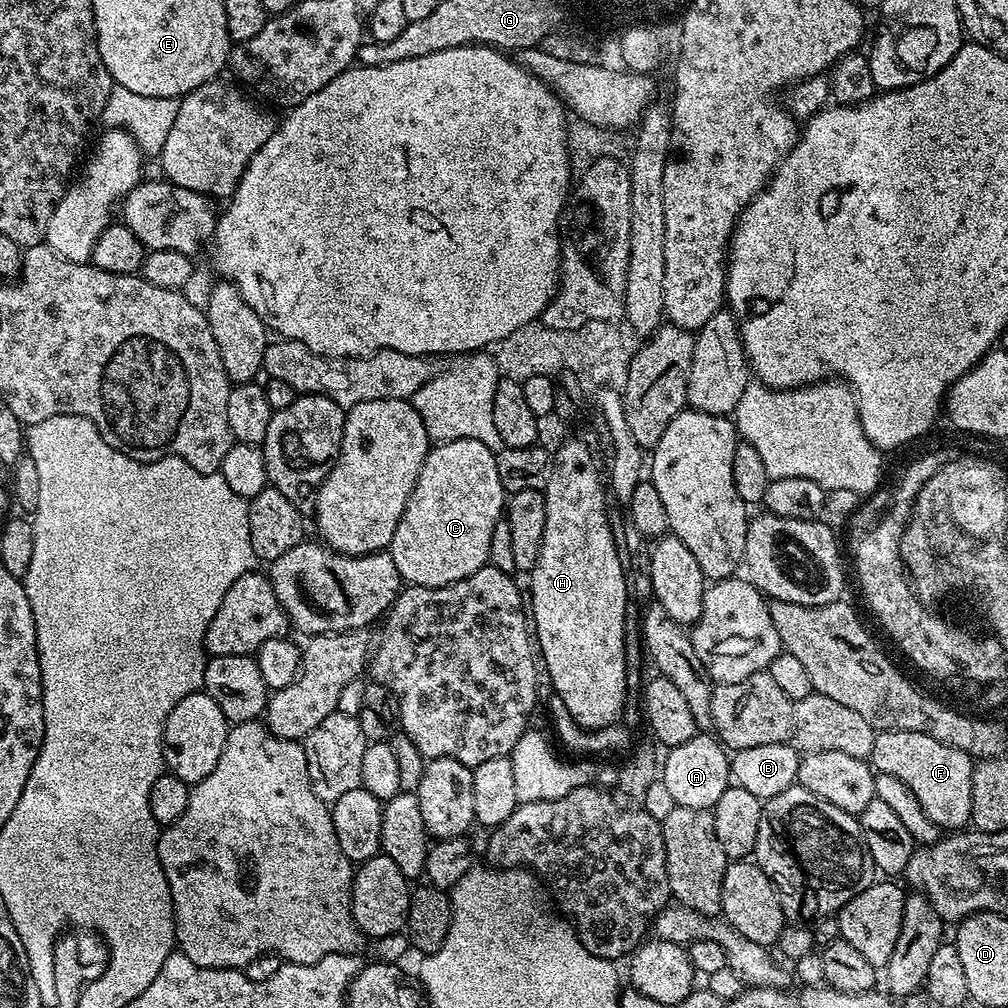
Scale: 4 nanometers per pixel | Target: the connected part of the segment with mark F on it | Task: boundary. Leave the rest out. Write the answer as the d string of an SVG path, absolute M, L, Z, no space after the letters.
M877 731L870 763L877 773L894 774L914 790L922 810L941 830L960 830L972 818L973 757L917 732Z

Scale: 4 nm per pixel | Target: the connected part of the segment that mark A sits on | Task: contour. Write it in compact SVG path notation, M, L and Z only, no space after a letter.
M697 734L682 746L667 749L662 769L662 787L668 791L675 806L690 806L690 810L715 808L718 798L730 786L730 756L723 744L712 734Z

